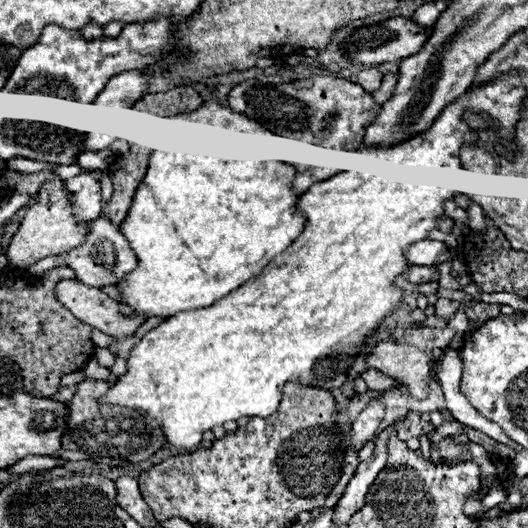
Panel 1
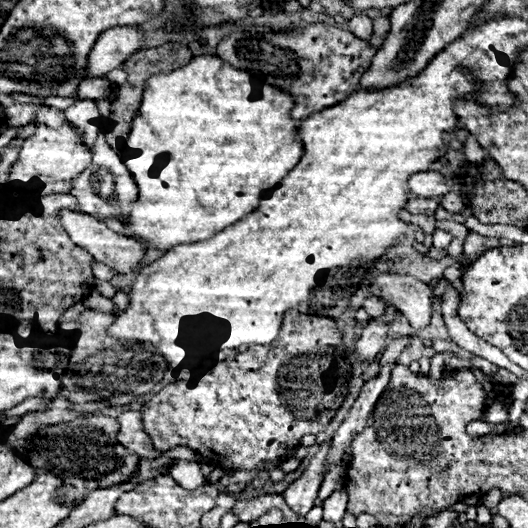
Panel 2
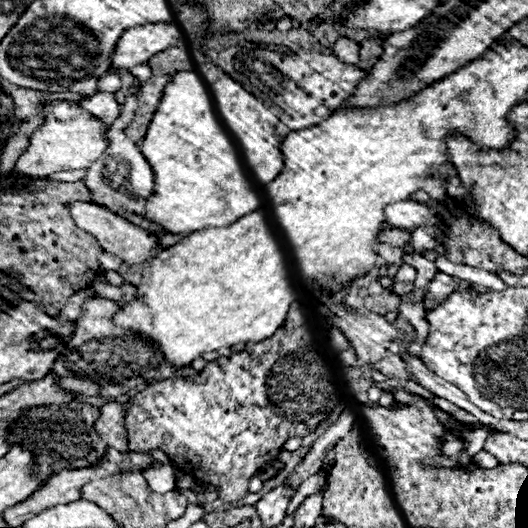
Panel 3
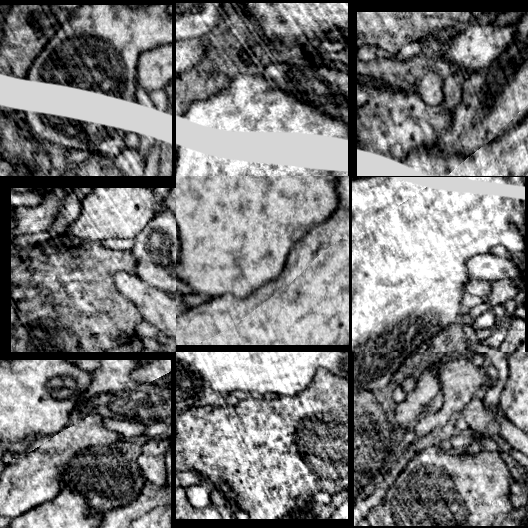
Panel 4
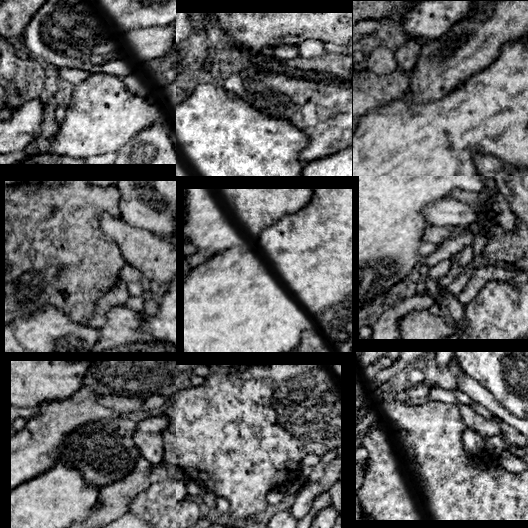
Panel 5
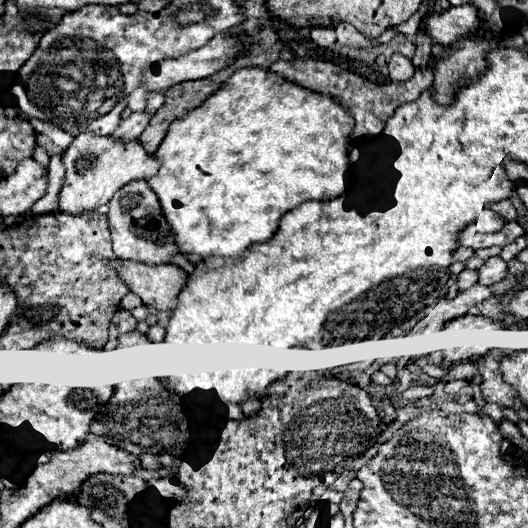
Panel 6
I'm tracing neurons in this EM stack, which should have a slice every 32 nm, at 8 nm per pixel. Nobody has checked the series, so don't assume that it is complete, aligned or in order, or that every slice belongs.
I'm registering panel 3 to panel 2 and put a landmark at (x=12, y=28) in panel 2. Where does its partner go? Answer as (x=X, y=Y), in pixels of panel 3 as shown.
(x=28, y=21)

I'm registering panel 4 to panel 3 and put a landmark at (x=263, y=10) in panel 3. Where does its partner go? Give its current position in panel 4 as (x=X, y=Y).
(x=328, y=28)

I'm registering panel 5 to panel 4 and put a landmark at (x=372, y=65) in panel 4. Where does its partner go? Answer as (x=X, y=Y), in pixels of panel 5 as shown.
(x=315, y=59)

